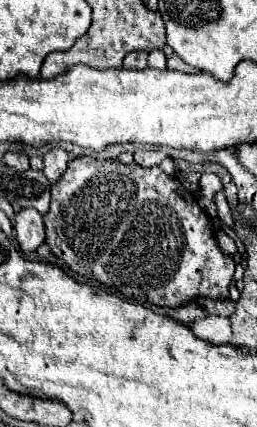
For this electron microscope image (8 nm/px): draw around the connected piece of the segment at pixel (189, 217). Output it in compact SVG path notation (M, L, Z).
M93 156L73 158L69 162L65 174L51 186L51 208L43 216L43 220L45 220L45 242L57 258L61 258L75 274L85 276L85 278L95 278L101 284L117 290L125 298L133 298L139 302L151 302L155 306L167 306L167 308L179 308L195 298L211 298L211 300L227 300L229 298L229 284L231 284L231 278L235 272L233 258L219 248L211 218L203 212L197 198L185 190L185 186L181 184L179 178L167 176L161 168L143 168L135 162L121 164L119 160L97 160Z

